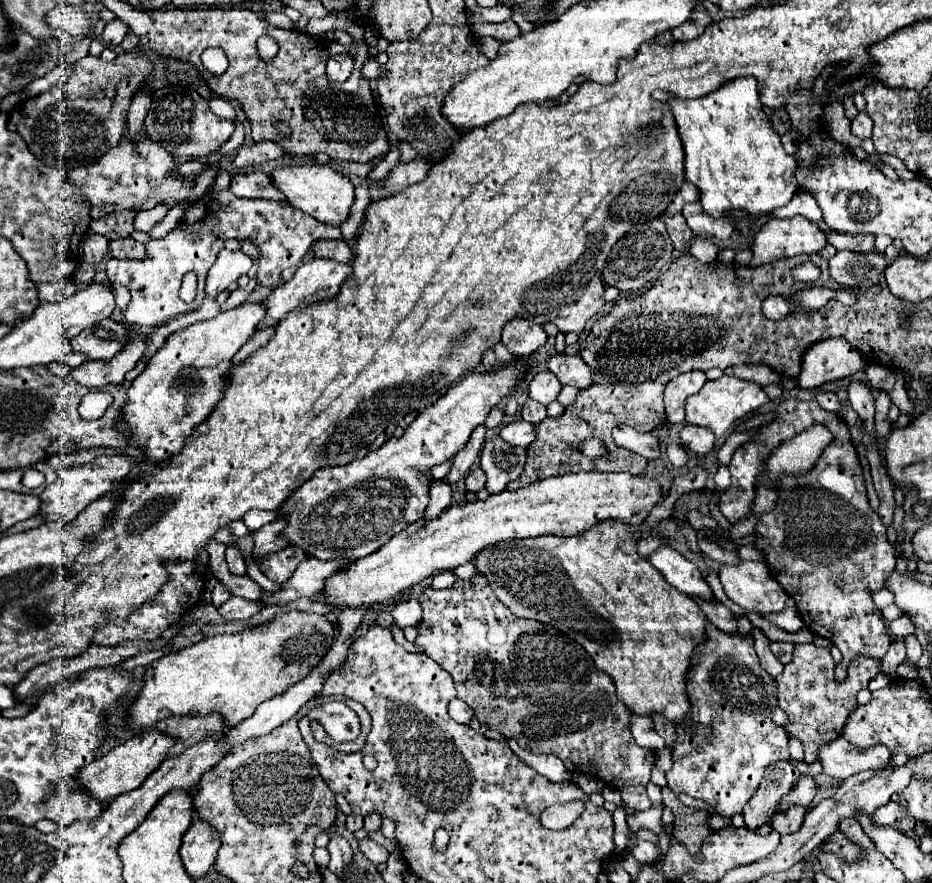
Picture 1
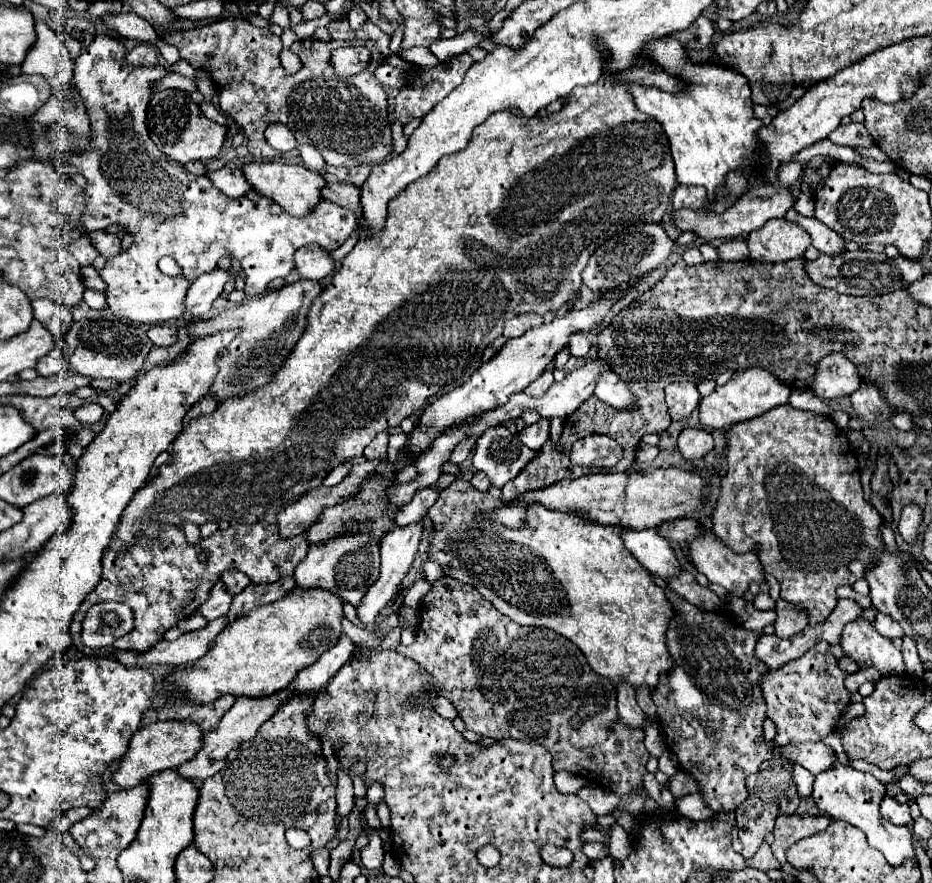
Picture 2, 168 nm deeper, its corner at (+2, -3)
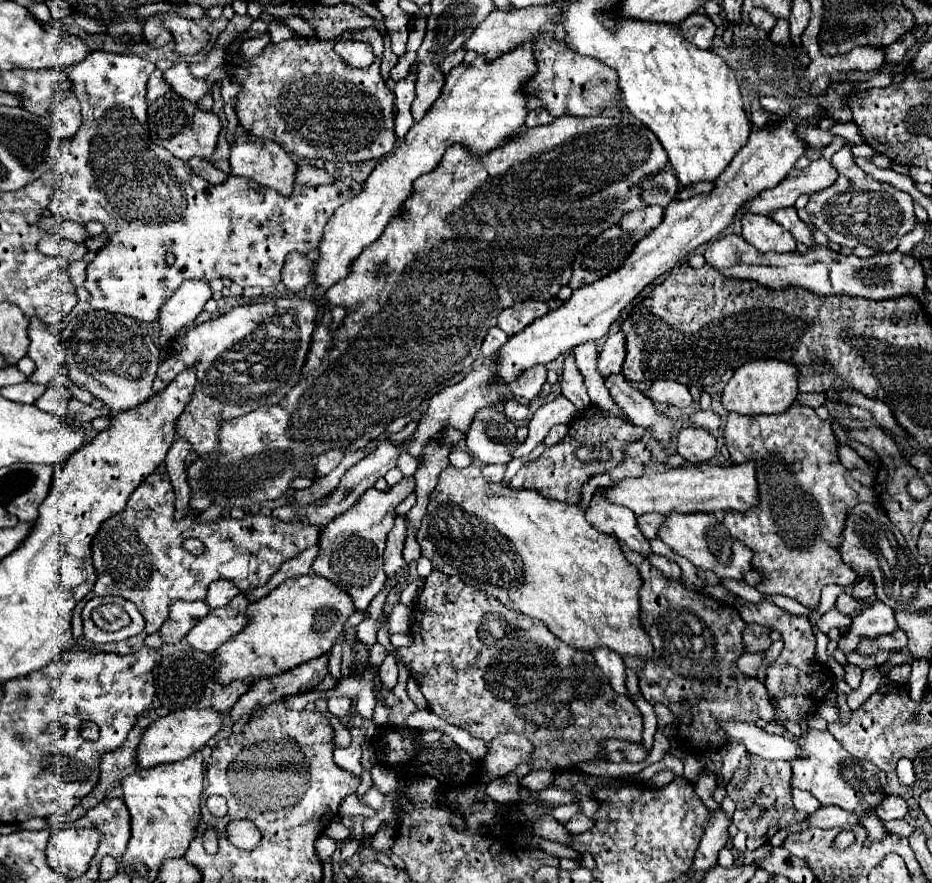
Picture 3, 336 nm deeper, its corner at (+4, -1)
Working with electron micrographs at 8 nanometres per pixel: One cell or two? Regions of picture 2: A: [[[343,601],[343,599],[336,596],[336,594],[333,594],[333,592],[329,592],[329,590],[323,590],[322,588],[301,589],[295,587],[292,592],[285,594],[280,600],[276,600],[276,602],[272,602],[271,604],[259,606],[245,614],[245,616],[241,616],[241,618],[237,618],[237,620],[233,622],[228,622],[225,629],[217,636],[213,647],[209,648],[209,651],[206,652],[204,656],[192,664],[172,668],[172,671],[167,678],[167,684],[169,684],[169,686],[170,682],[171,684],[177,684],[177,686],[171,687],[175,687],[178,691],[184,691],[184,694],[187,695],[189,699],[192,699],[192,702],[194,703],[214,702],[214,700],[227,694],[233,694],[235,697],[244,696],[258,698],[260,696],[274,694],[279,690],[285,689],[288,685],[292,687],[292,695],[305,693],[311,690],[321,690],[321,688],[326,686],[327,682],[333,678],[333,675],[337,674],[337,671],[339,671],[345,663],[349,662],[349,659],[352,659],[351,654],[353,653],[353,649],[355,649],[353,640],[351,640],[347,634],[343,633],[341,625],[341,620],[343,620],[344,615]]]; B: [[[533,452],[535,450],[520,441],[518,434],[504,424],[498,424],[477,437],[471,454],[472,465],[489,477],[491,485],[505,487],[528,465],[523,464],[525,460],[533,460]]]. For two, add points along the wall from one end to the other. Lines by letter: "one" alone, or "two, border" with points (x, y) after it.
A: two, border (343, 633), (335, 644), (304, 668), (291, 681), (290, 685)
B: one

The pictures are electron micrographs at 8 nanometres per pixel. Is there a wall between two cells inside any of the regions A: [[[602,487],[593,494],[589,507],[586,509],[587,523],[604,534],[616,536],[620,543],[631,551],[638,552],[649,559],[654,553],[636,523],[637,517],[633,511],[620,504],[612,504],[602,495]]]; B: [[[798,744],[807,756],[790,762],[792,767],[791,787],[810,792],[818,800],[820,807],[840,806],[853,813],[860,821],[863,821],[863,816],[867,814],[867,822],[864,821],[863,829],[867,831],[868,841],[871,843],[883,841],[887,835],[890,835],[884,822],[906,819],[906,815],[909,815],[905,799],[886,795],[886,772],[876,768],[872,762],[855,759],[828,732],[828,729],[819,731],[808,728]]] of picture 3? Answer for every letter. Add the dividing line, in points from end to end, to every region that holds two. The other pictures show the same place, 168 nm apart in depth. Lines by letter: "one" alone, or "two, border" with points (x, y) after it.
A: one
B: two, border (886, 795), (875, 809), (875, 814), (883, 823)

